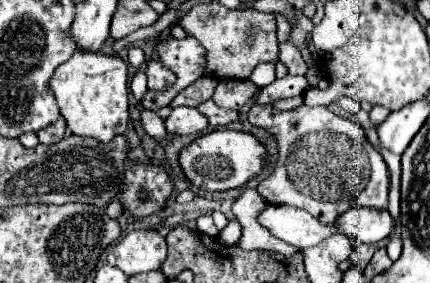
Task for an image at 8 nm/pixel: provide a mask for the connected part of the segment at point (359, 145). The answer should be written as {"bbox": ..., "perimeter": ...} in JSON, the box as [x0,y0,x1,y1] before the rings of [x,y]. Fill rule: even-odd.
{"bbox":[248,104,390,224],"perimeter":[[[254,104],[248,112],[248,121],[270,130],[280,146],[276,170],[270,178],[258,184],[258,192],[268,204],[290,204],[308,210],[324,224],[334,222],[340,214],[354,206],[378,210],[388,208],[390,174],[384,160],[382,168],[370,168],[370,160],[364,150],[366,136],[360,124],[340,118],[324,106],[308,108],[306,104],[286,112]],[[288,162],[292,162],[292,176],[288,172]]]}

